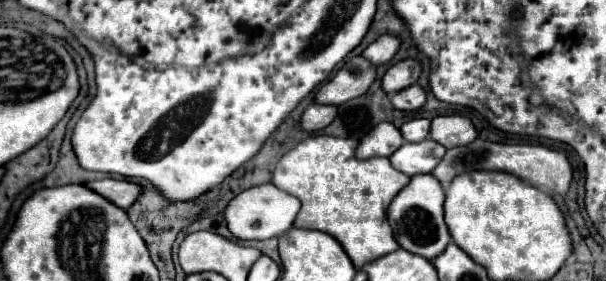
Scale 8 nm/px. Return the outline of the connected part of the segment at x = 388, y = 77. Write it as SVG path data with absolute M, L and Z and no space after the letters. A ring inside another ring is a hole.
M404 60L404 62L398 62L394 66L390 66L382 78L382 90L386 94L394 94L394 92L400 92L412 84L416 84L420 76L420 66L418 62L414 60Z

